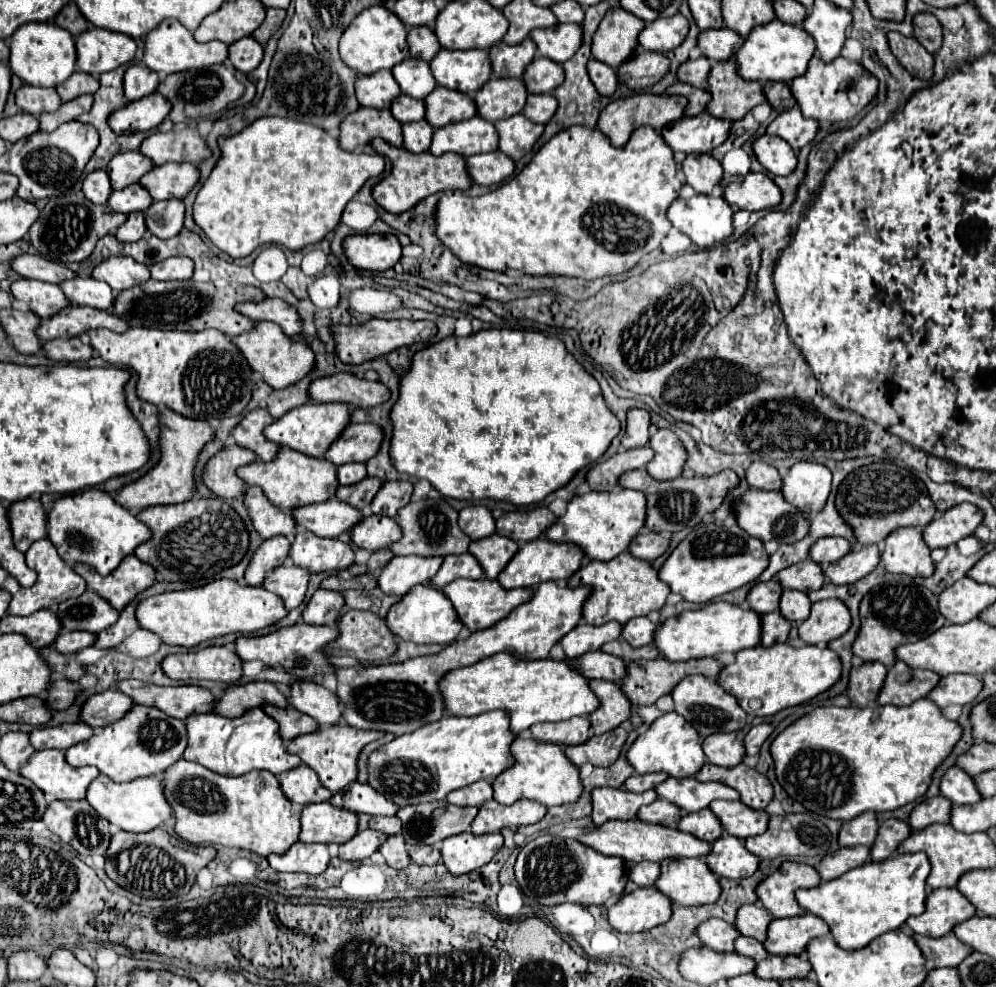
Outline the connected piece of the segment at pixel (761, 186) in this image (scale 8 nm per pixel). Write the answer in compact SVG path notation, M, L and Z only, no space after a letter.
M748 173L740 181L726 183L722 197L744 211L774 209L782 201L782 191L766 173Z

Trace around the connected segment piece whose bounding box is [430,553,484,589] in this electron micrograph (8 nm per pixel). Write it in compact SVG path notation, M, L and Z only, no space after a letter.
M460 553L460 555L446 555L440 571L432 577L432 585L442 589L446 583L458 577L468 577L468 579L480 579L482 577L482 567L480 563L470 555L470 553Z

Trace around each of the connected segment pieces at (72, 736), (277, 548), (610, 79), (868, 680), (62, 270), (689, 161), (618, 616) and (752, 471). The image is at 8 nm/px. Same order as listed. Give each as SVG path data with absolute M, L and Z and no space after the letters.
M62 723L56 727L36 727L30 733L34 749L68 749L92 737L92 727L86 723Z
M274 535L270 539L266 539L254 551L254 555L244 571L244 583L246 585L262 585L264 575L268 575L268 571L272 571L274 567L278 567L280 563L286 561L288 547L290 547L290 541L286 537Z
M590 59L588 61L588 75L590 75L590 79L592 79L592 83L600 95L610 97L616 93L618 77L616 77L616 71L612 67L608 67L606 63Z
M868 661L862 663L860 667L852 667L848 677L848 687L846 687L848 699L858 707L872 705L882 687L884 675L886 675L886 667L882 663Z
M22 253L22 255L14 257L12 271L16 271L18 275L22 275L26 279L40 279L40 281L48 281L48 283L60 283L60 281L76 277L76 273L70 271L66 265L44 259L40 255L32 255L32 253Z
M688 155L682 163L682 171L686 175L688 185L694 187L696 193L714 193L724 177L722 163L712 155Z
M628 551L610 561L582 563L582 567L568 579L568 587L578 585L592 589L582 605L582 621L588 625L604 625L608 621L626 623L632 617L646 615L648 611L658 611L670 593L670 587L658 579L656 569L652 569L652 565L646 561L634 559Z
M752 461L746 469L746 481L754 489L780 489L778 471L764 461Z

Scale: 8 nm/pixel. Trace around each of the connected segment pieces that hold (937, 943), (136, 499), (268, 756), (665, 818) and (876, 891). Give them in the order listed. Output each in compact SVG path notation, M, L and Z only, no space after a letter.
M912 933L912 939L924 953L924 959L928 961L928 965L932 965L932 967L956 967L956 963L960 963L960 959L964 959L964 957L968 957L968 953L972 953L972 949L968 945L960 943L952 933L938 937L938 939L920 937L920 935Z
M162 409L158 417L160 417L160 461L146 475L124 485L114 497L122 507L126 507L132 513L138 513L144 507L152 507L152 505L174 505L174 503L188 501L194 491L192 469L194 469L198 451L202 449L204 443L208 443L200 435L202 431L208 431L206 421L176 415L176 411L172 409Z
M252 707L234 719L220 717L216 713L194 713L188 715L184 723L188 731L188 747L184 751L184 759L196 761L214 773L238 777L254 769L266 769L274 775L280 775L302 763L296 755L286 751L284 741L278 735L276 721L268 717L260 707Z
M656 799L654 803L650 805L644 805L640 807L638 815L636 815L640 821L646 821L646 823L658 823L658 825L664 825L664 827L676 827L676 821L680 817L680 809L664 799Z
M924 853L898 855L886 861L866 861L858 869L820 883L812 889L798 889L796 901L808 913L814 913L828 923L834 941L842 949L866 947L872 939L886 931L898 929L908 917L924 911L926 877L930 873L930 861Z

